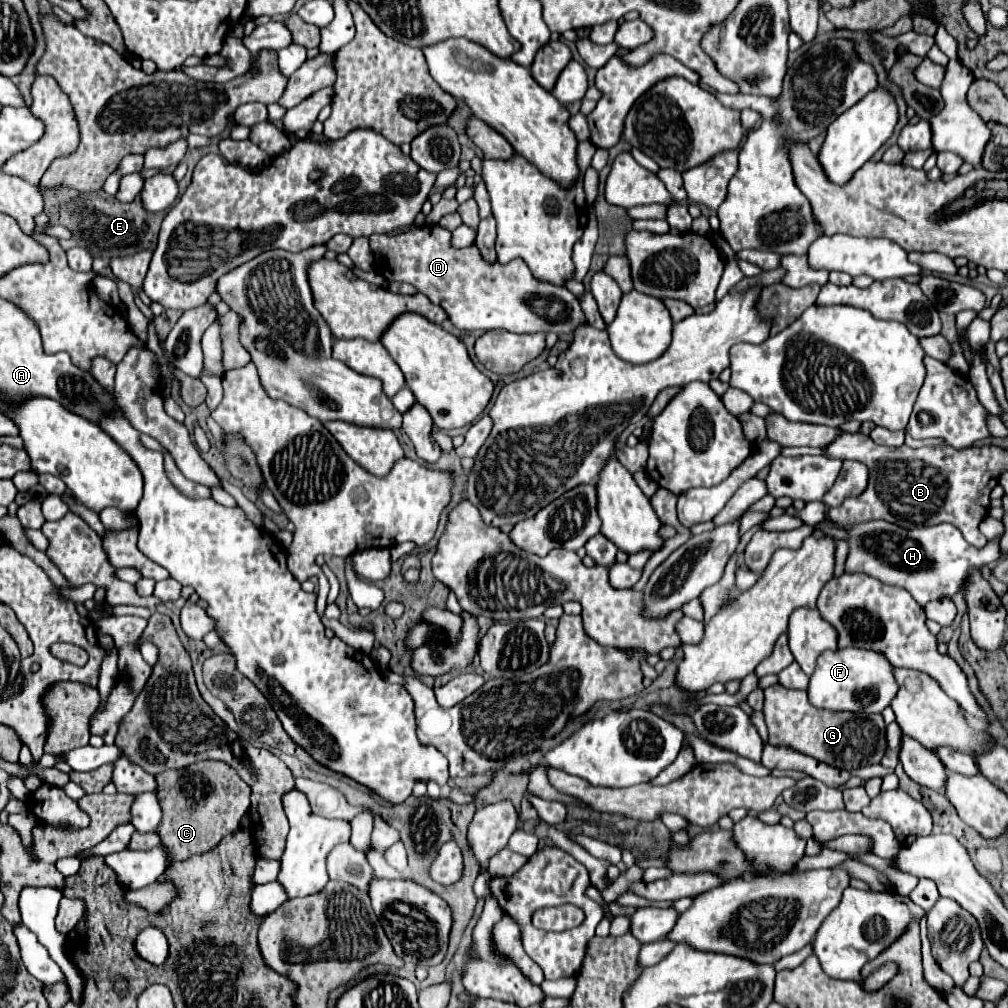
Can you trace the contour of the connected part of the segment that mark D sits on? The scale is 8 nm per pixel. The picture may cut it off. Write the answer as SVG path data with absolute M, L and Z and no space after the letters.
M424 224L412 228L410 232L400 234L374 234L370 236L370 250L374 254L374 270L384 276L384 280L392 282L408 282L418 292L426 294L434 304L442 306L458 330L508 330L508 332L556 332L570 334L578 324L584 322L584 314L580 310L578 298L568 292L564 286L546 284L542 280L534 280L530 268L526 268L524 260L510 260L510 264L488 262L482 258L476 246L454 248L450 244L452 232L442 228L440 224Z

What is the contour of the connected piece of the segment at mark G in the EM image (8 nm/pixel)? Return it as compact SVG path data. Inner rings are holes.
M774 684L764 690L764 720L768 726L770 744L792 746L806 756L848 772L870 764L880 764L888 748L882 714L862 716L862 712L818 710L808 702L804 690L784 688L782 684Z

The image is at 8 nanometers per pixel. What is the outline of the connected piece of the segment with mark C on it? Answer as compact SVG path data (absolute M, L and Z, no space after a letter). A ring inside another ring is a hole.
M204 760L182 770L166 770L156 776L158 802L162 806L162 822L158 834L174 856L174 860L186 860L194 854L204 854L220 844L224 836L242 830L242 816L250 808L250 786L238 778L238 772L220 760ZM196 776L202 778L202 794L196 798L192 790ZM186 778L190 784L184 784Z

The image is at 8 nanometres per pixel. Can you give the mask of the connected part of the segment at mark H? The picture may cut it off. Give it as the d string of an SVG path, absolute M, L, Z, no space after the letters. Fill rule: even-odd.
M868 520L852 524L848 528L848 558L844 562L846 572L864 572L884 584L894 584L912 594L912 598L926 606L930 600L954 596L972 570L982 568L998 560L1000 546L986 544L982 550L970 546L960 530L952 524L934 524L924 528L902 528L888 524L886 520Z

